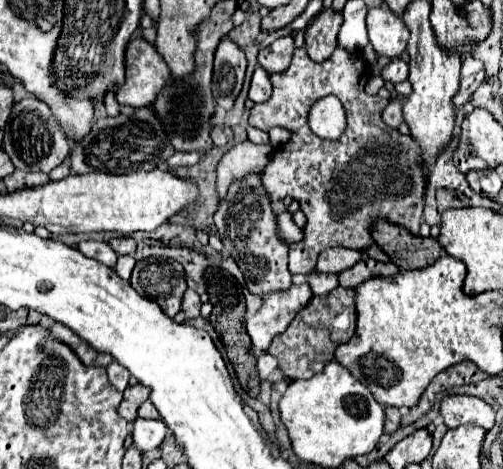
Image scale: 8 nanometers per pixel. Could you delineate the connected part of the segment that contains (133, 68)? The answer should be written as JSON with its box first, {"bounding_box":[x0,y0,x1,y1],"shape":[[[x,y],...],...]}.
{"bounding_box":[117,37,171,107],"shape":[[[135,37],[127,47],[125,65],[127,79],[125,85],[117,89],[117,101],[131,107],[151,105],[153,97],[157,97],[171,77],[165,59],[159,55],[155,45],[147,43],[143,37]]]}

